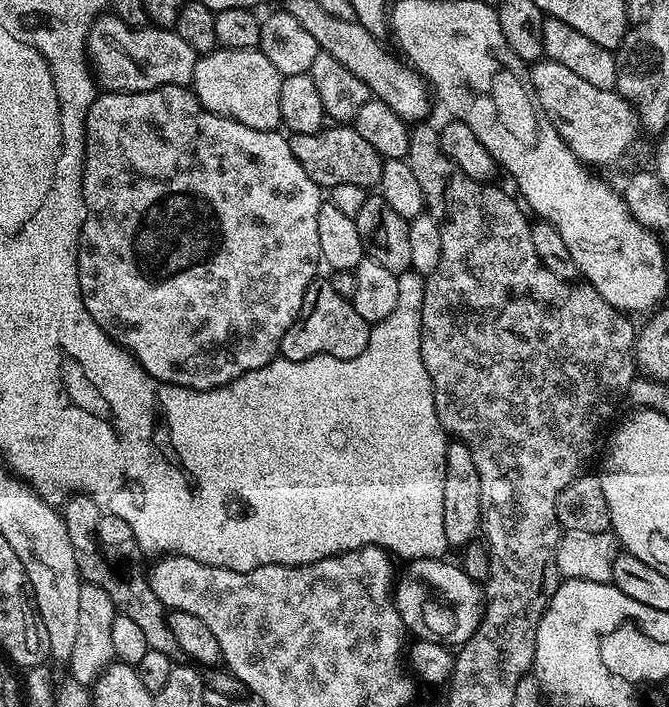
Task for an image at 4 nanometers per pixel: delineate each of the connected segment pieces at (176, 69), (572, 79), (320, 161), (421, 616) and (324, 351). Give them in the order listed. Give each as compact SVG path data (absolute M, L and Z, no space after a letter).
M101 14L88 31L86 59L104 92L145 92L161 86L191 85L198 53L172 28L132 27L113 14Z
M547 58L531 65L530 84L539 111L553 120L549 121L558 129L577 160L585 165L608 164L631 146L636 128L638 132L638 117L632 105L617 91L590 86L590 82L578 78L574 70Z
M325 126L314 134L291 133L288 141L290 150L294 150L294 158L310 174L315 184L321 189L331 190L334 186L342 186L342 182L351 182L353 186L375 189L382 178L384 157L362 138L352 126Z
M447 559L413 560L407 565L407 572L402 580L397 581L394 590L396 608L405 627L417 639L438 641L445 646L459 646L473 636L484 615L486 595L481 583L470 578L459 563L447 564Z
M317 278L306 290L302 298L302 310L294 318L290 330L282 334L279 355L290 362L302 362L315 356L333 356L334 358L354 358L366 350L366 342L370 342L372 329L354 310L352 301L342 298L330 286L327 278Z

